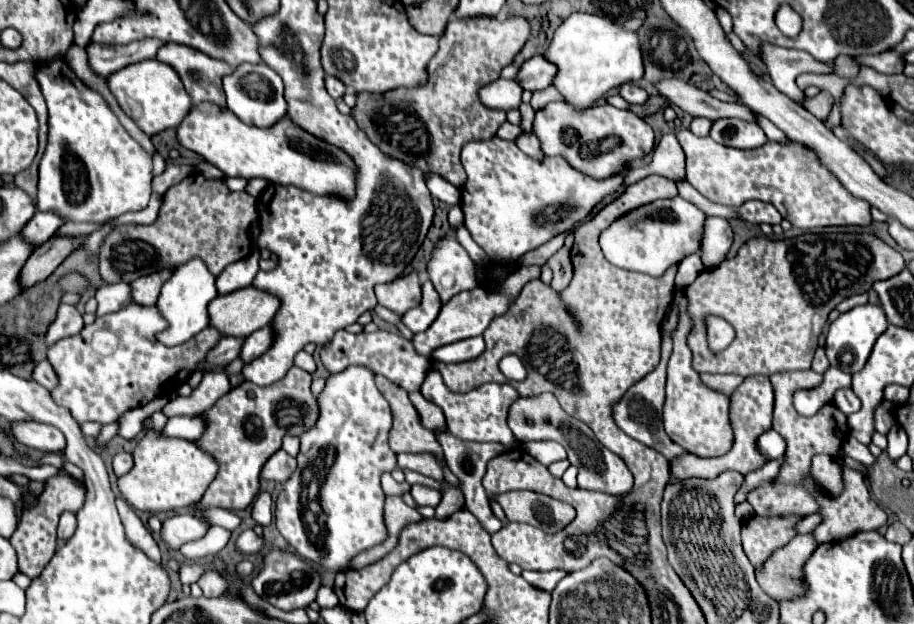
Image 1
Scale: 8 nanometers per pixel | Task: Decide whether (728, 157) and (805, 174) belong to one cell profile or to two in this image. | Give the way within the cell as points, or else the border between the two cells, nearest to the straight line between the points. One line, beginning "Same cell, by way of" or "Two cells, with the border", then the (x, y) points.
Same cell, by way of (767, 160)

